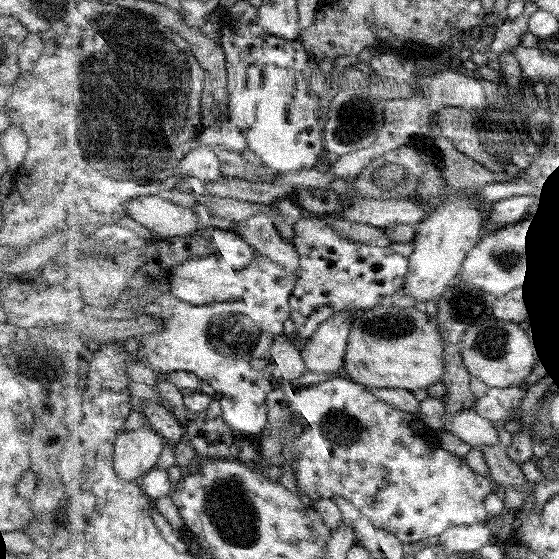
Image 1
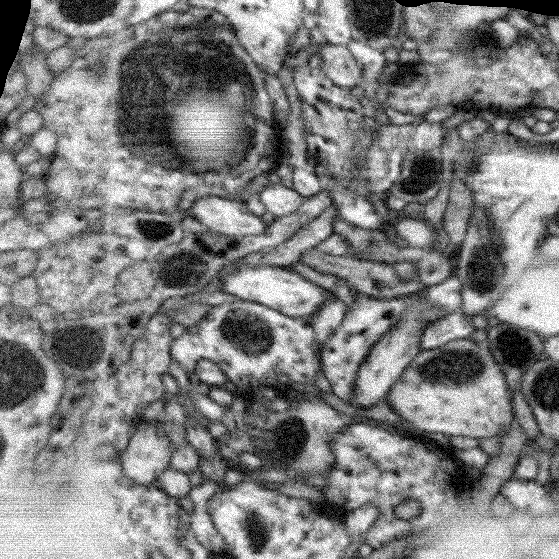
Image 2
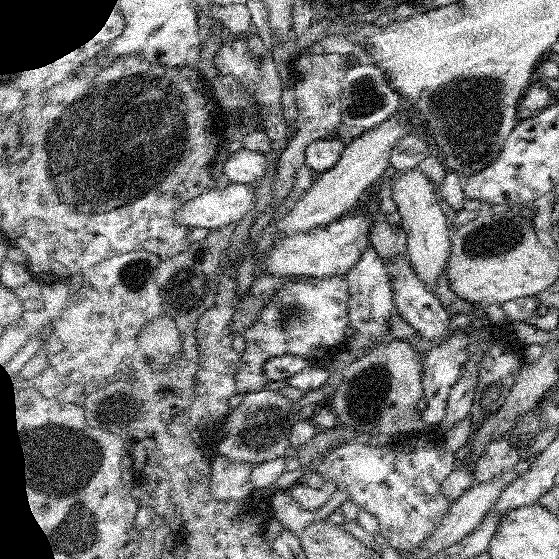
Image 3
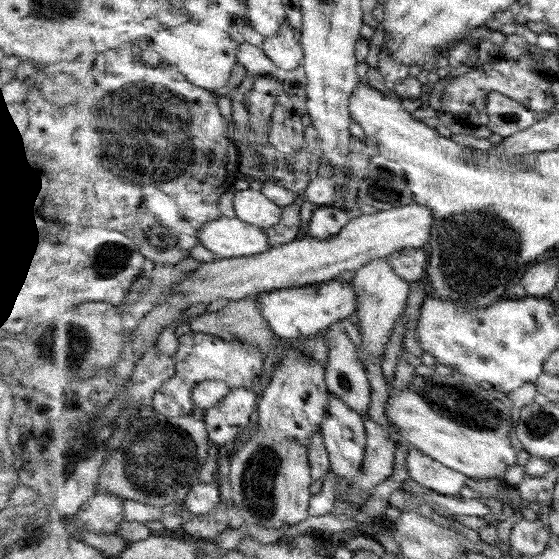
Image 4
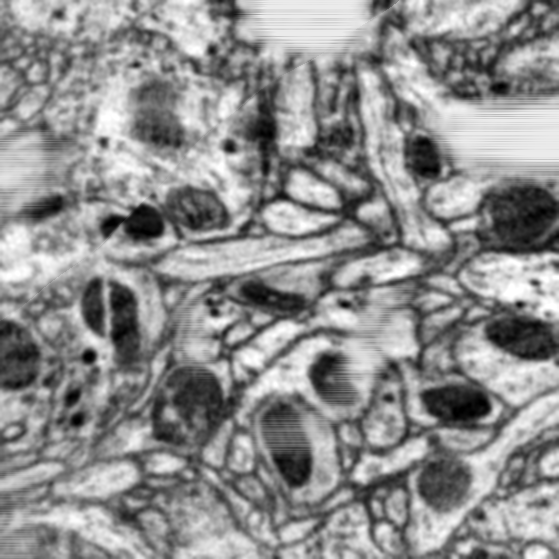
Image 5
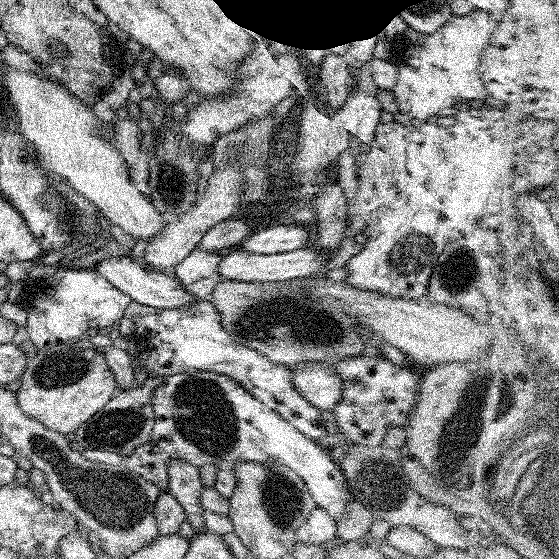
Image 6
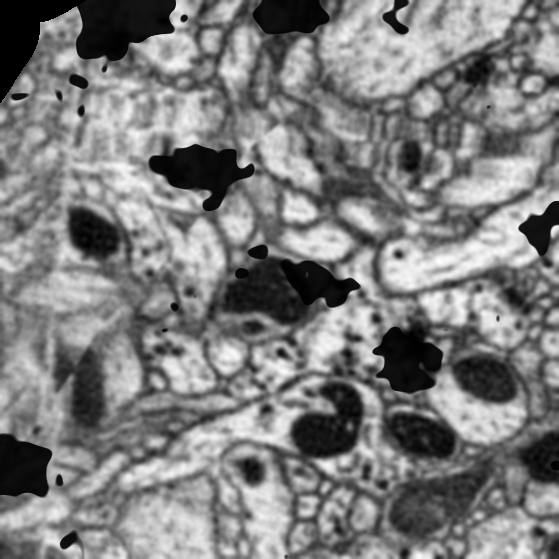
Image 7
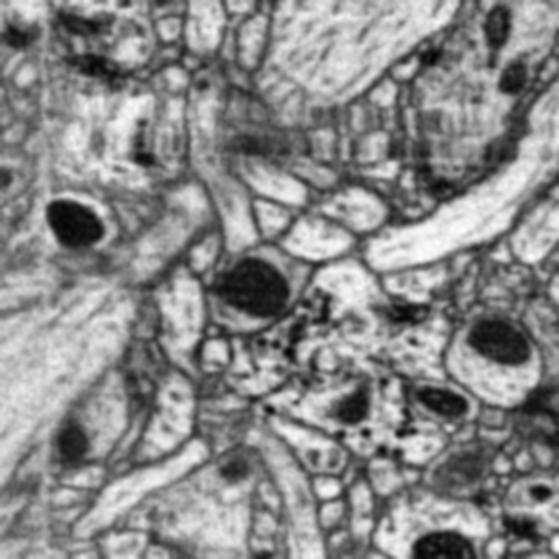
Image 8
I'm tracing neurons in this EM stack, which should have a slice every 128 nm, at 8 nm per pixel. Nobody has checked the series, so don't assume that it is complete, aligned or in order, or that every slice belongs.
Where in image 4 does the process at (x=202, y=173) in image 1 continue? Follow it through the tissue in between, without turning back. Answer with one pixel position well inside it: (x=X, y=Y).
(x=253, y=206)

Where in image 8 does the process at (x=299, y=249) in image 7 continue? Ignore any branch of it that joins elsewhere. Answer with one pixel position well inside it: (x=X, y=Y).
(x=310, y=238)

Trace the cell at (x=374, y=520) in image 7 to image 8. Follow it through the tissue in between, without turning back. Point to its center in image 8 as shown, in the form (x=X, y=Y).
(x=388, y=476)

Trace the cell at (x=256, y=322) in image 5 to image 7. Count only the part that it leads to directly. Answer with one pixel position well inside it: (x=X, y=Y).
(x=183, y=357)

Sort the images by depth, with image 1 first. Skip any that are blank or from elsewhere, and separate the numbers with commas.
1, 2, 3, 4, 5, 6, 7, 8

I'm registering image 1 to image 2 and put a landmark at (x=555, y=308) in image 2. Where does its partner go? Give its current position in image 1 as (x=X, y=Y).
(x=510, y=270)

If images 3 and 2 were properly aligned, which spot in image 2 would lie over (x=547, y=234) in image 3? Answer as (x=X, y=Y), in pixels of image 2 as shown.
(x=530, y=386)

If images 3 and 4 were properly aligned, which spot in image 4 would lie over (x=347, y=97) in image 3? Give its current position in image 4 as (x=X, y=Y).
(x=370, y=177)

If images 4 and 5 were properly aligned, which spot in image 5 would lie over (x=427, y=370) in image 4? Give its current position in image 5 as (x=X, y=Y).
(x=478, y=309)

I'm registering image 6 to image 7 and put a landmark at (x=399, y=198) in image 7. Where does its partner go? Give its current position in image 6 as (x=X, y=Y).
(x=167, y=222)

